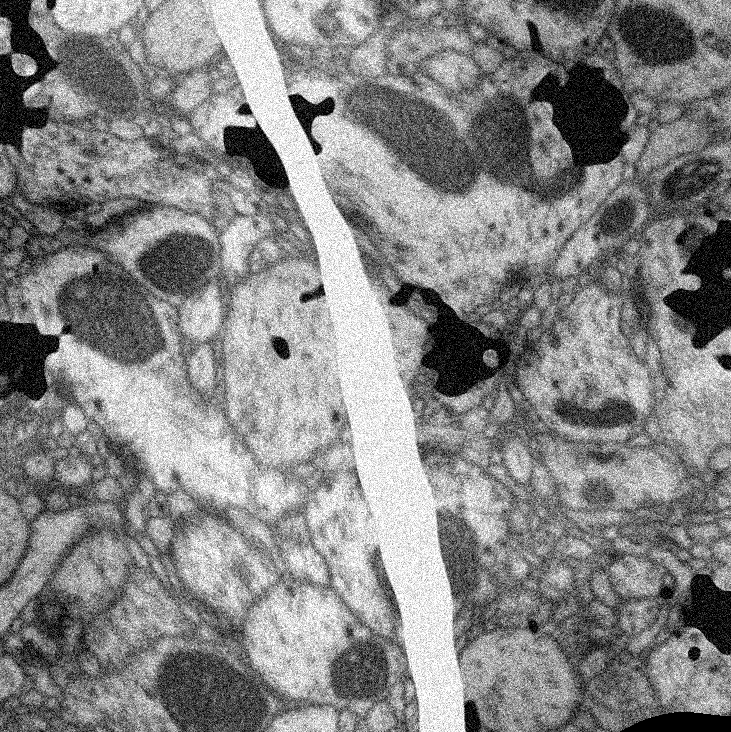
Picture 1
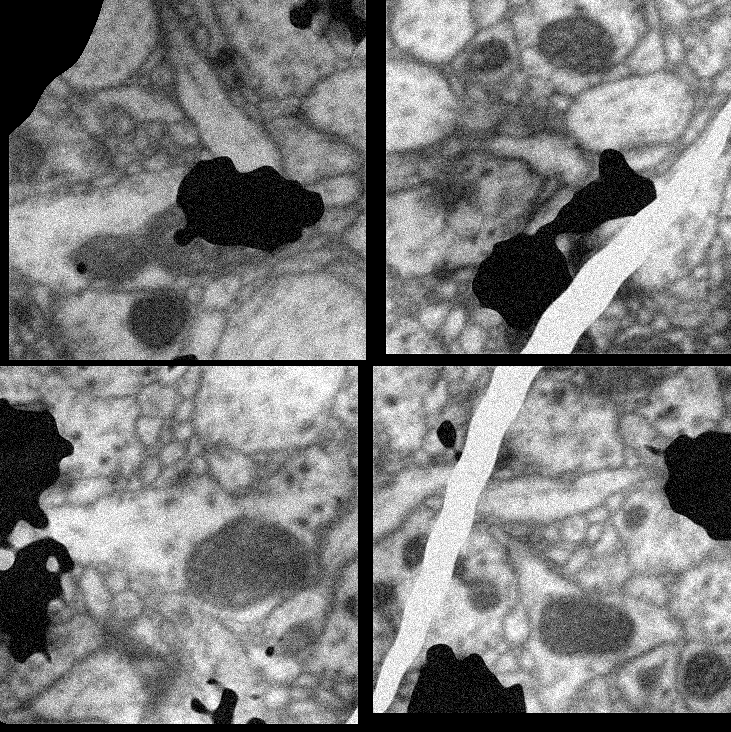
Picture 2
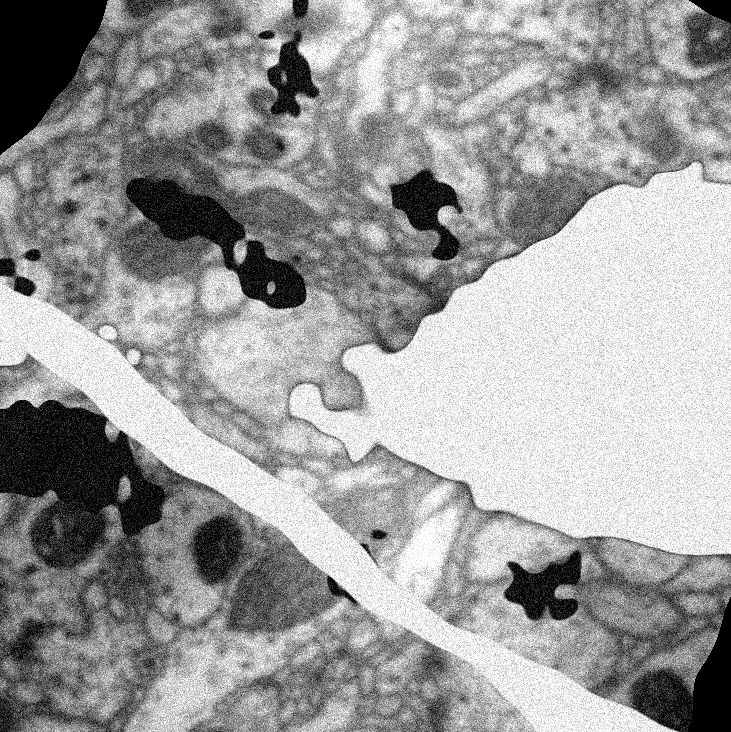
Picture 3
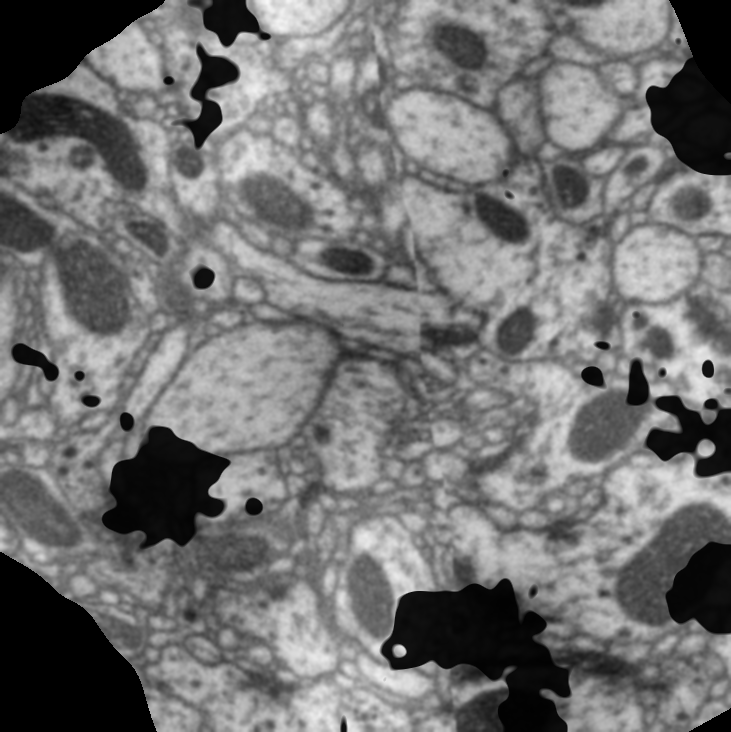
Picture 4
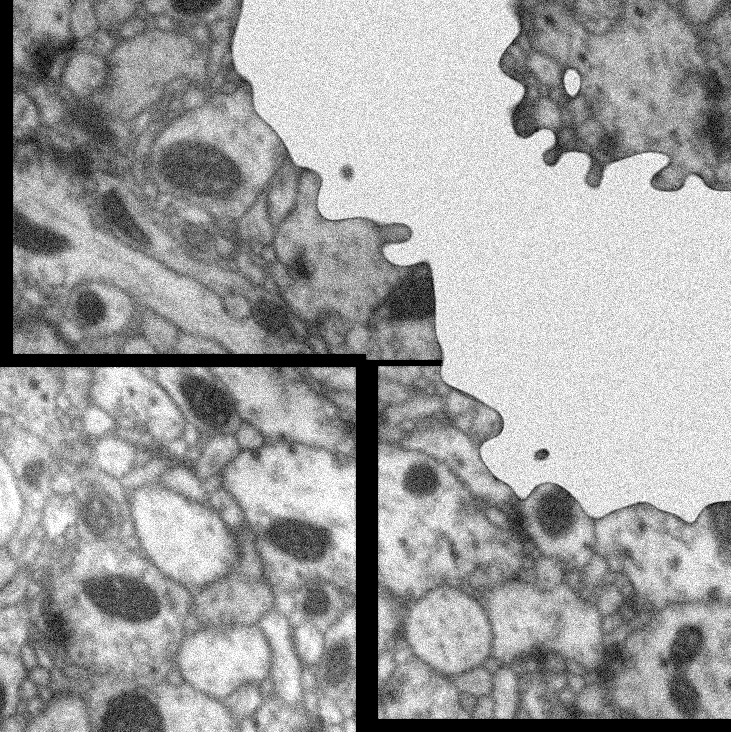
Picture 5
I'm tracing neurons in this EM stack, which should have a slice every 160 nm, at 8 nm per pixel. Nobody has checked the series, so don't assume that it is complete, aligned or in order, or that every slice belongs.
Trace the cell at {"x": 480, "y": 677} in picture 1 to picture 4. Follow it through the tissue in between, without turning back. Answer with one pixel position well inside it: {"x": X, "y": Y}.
{"x": 647, "y": 259}

